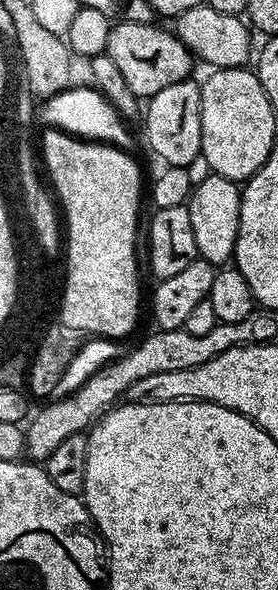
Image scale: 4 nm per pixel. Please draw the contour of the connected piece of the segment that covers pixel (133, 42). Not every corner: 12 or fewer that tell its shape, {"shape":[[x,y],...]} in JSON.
{"shape":[[117,21],[106,52],[141,100],[191,75],[171,29]]}

